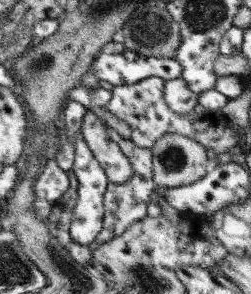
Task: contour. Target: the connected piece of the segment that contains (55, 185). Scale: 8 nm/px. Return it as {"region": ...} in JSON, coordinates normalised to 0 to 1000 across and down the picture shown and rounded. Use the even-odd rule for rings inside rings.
{"region":[[[219,537],[191,548],[171,588],[151,599],[143,670],[175,673],[199,690],[231,684],[279,643],[279,595],[251,582]]]}

